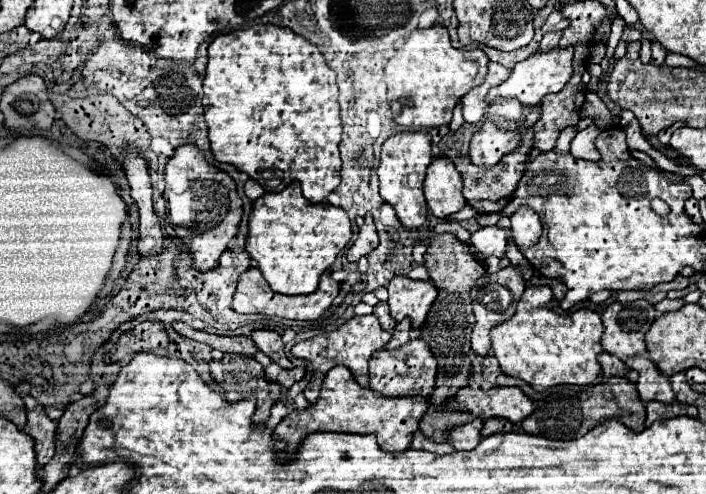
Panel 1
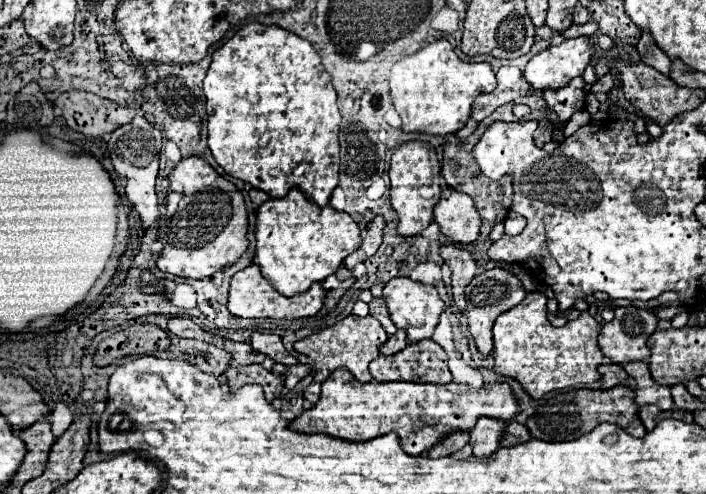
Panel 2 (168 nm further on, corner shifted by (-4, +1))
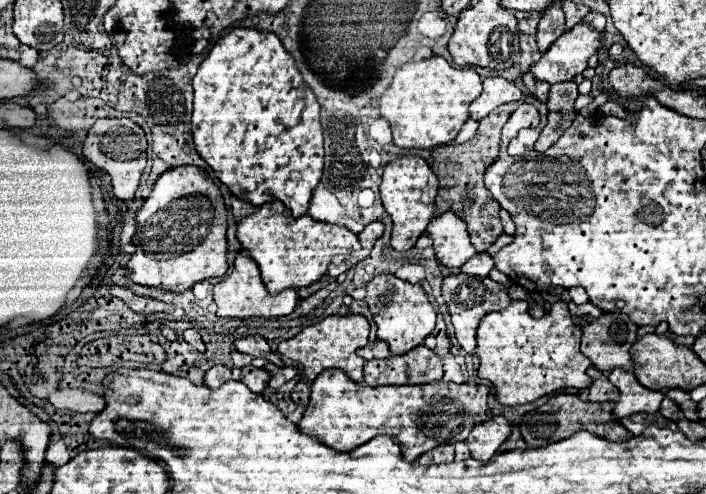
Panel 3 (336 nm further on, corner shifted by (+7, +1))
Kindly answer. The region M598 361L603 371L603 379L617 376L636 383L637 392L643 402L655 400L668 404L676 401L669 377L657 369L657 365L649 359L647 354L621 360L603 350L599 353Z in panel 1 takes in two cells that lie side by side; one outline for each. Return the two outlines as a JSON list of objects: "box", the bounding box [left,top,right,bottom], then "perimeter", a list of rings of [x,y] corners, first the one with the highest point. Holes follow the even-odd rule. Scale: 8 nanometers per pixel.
[{"box":[598,350,639,383],"perimeter":[[[603,350],[599,353],[598,361],[600,361],[603,371],[603,379],[610,377],[625,377],[632,383],[636,383],[639,373],[633,369],[629,369],[629,366],[624,360],[618,359],[615,355],[611,355]]]},{"box":[624,354,676,404],"perimeter":[[[647,354],[628,357],[624,362],[629,366],[629,369],[639,373],[636,385],[639,397],[643,402],[655,400],[668,404],[676,401],[669,377],[657,369],[657,365],[649,359]]]}]

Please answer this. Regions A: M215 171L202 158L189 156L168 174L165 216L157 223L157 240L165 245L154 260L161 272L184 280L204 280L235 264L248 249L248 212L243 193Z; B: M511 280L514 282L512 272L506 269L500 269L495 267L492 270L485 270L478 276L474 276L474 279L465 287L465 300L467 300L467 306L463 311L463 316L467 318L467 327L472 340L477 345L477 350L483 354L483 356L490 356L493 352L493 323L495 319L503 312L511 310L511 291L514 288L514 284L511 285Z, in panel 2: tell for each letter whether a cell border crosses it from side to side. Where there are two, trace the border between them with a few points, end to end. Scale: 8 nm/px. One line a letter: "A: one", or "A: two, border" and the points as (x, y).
A: one
B: one

